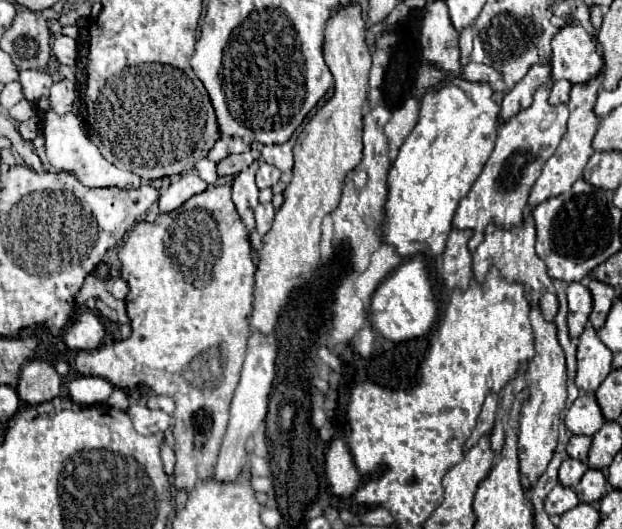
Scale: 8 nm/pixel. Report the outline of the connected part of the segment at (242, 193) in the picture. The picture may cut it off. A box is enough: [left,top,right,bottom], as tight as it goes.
[233,161,261,263]

